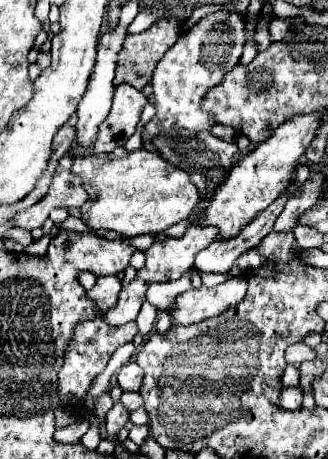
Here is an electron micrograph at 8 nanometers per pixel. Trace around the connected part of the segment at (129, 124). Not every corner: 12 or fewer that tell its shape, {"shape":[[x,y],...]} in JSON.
{"shape":[[115,88],[113,108],[91,148],[73,146],[69,156],[105,154],[133,136],[143,92]]}

